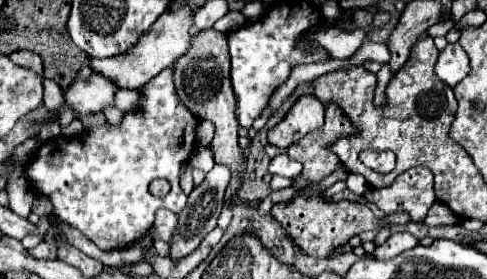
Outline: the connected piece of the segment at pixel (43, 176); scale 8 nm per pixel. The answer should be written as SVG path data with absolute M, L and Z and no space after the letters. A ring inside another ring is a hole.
M167 67L165 71L161 71L159 75L155 75L155 79L151 79L151 83L145 83L145 85L139 89L139 101L137 101L135 109L125 111L125 115L123 115L123 119L121 119L121 125L105 123L105 125L101 125L101 127L89 129L87 133L83 133L83 135L79 135L79 137L63 137L63 135L61 135L61 137L57 137L57 139L51 139L51 143L45 143L45 145L39 147L35 159L25 167L25 177L27 177L27 181L35 187L37 193L49 197L49 201L53 203L53 217L55 217L55 221L67 223L67 225L79 229L79 231L81 231L85 237L89 237L99 249L119 249L119 247L133 245L133 243L139 241L145 233L149 233L151 223L155 223L155 213L157 213L159 209L173 209L173 207L177 207L177 211L183 211L183 207L185 207L185 203L187 203L187 197L185 197L185 193L183 193L181 187L179 187L179 173L181 173L181 169L183 169L183 163L189 161L189 157L191 157L191 153L193 153L193 149L195 149L195 131L197 131L197 125L199 125L201 121L199 121L199 119L183 105L183 101L177 97L177 91L175 91L175 87L173 87L173 71L175 71L173 67ZM153 179L167 179L167 181L171 183L171 191L169 191L165 197L155 197L155 195L151 195L151 193L149 193L149 183L151 183Z

